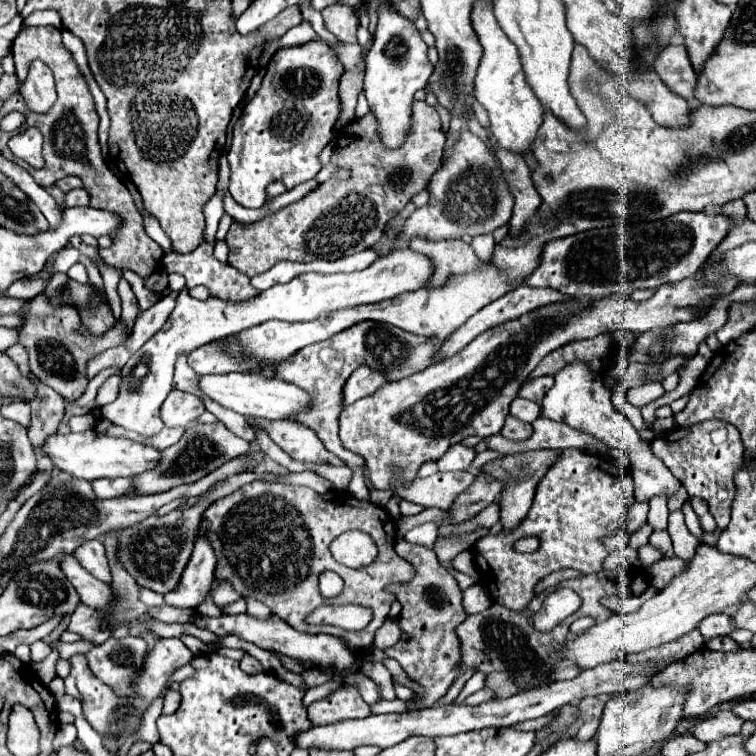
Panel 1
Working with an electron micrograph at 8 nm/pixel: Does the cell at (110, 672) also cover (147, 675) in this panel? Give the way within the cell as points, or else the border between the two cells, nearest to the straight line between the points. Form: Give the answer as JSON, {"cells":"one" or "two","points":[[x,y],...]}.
{"cells":"two","points":[[132,694],[132,689],[130,688],[131,679],[133,678],[133,675],[135,675],[135,673],[141,668],[144,658],[147,656]]}

